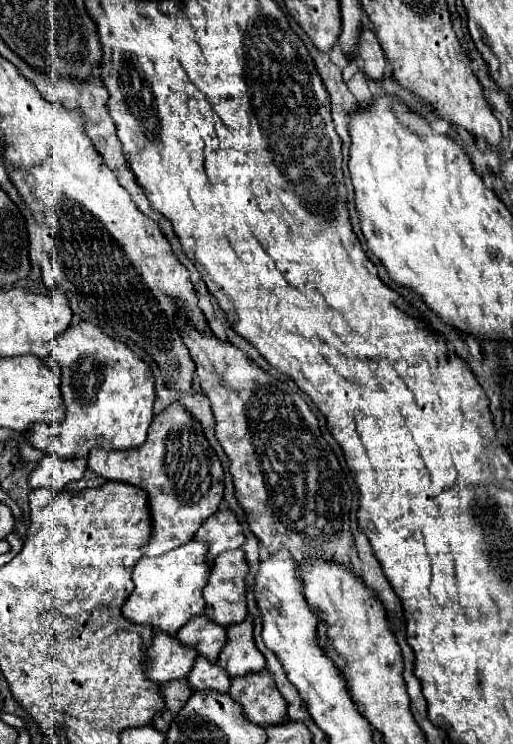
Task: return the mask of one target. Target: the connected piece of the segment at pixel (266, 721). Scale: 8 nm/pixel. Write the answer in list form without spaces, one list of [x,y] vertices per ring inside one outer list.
[[[268,671],[232,679],[228,695],[242,705],[244,717],[260,727],[282,723],[286,719],[288,705]]]

